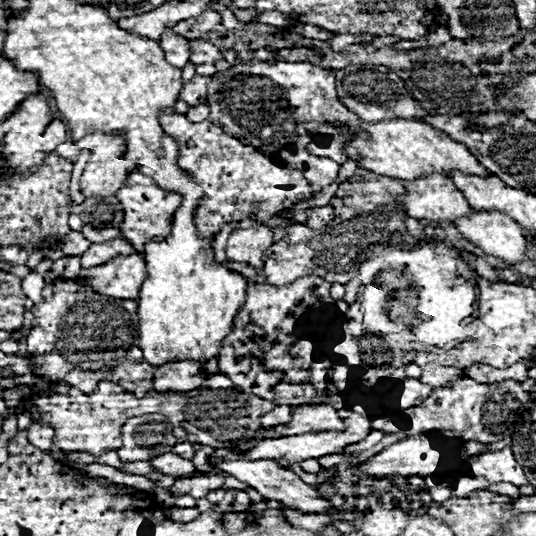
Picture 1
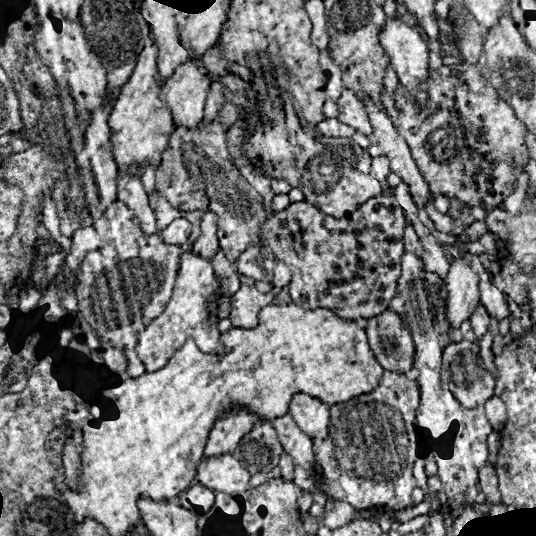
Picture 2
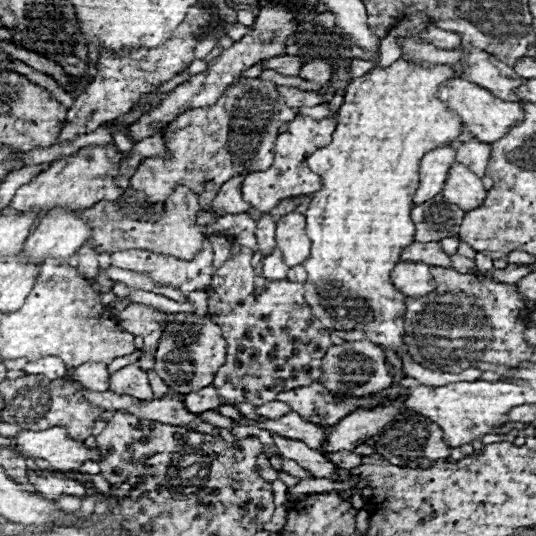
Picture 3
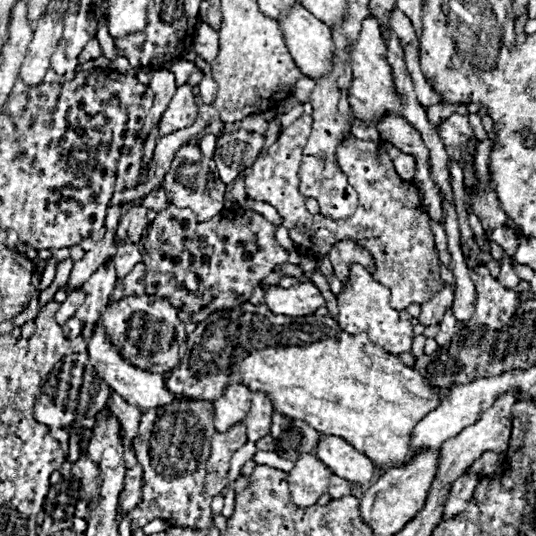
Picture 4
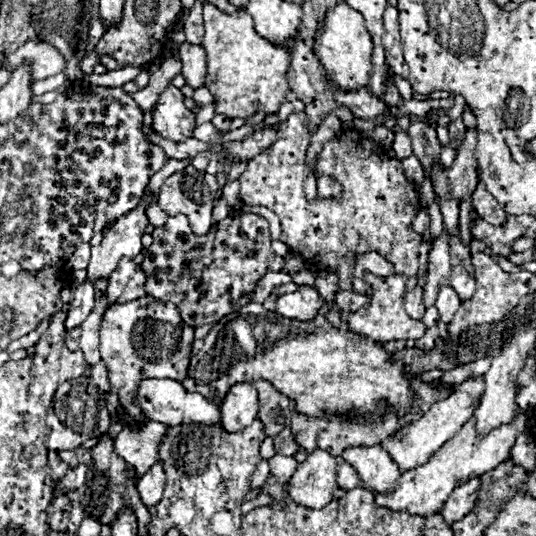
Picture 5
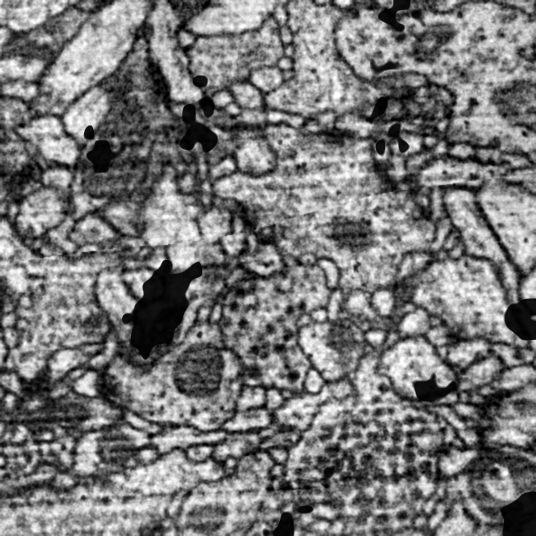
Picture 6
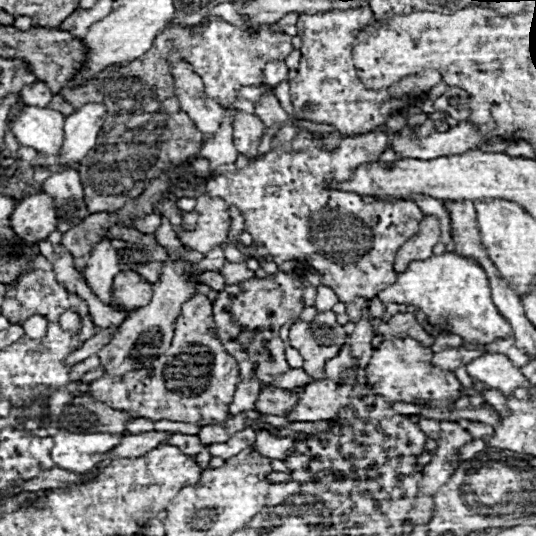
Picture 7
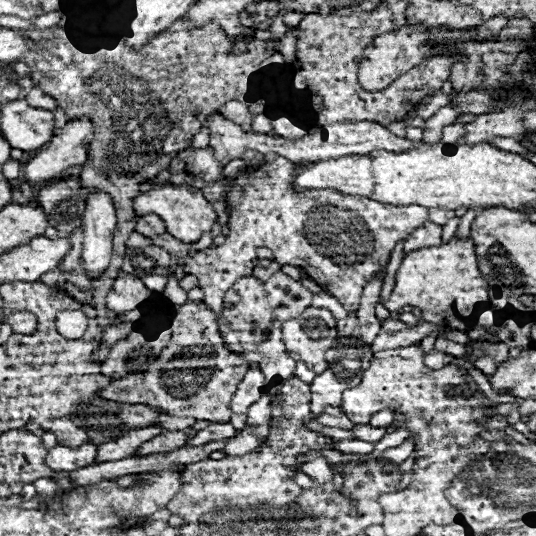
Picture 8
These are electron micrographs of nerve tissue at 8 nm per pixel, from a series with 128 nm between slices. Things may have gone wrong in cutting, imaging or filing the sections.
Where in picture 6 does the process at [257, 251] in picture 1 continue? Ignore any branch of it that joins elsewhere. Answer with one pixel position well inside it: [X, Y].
[215, 224]

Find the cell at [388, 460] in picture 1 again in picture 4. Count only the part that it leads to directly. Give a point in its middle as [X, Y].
[127, 8]

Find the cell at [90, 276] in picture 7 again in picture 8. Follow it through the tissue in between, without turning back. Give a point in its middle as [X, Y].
[99, 221]

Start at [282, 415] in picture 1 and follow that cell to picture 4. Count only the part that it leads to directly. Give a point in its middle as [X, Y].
[126, 256]

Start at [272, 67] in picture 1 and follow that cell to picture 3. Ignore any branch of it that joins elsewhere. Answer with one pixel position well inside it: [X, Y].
[207, 146]

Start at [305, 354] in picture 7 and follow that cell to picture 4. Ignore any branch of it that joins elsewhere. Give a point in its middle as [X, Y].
[194, 184]

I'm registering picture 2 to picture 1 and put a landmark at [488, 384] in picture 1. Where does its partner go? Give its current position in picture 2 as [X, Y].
[330, 34]

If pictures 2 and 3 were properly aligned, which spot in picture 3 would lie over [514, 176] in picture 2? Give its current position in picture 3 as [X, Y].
[231, 532]

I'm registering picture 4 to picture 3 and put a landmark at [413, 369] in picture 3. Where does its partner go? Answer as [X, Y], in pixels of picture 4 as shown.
[144, 396]

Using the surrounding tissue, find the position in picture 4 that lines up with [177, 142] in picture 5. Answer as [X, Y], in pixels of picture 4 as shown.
[187, 135]

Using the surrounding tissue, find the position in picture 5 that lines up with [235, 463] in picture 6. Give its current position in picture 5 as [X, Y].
[67, 295]

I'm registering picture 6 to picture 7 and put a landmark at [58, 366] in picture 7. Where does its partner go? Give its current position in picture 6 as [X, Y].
[68, 364]

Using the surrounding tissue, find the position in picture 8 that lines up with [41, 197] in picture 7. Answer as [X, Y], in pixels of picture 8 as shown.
[41, 197]

